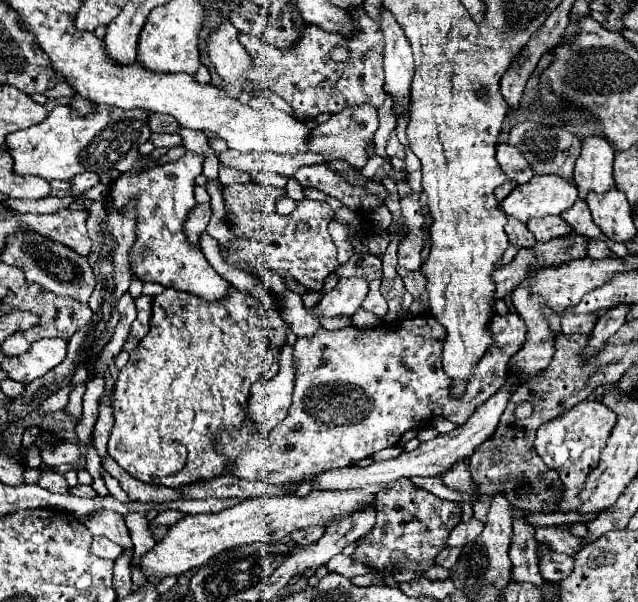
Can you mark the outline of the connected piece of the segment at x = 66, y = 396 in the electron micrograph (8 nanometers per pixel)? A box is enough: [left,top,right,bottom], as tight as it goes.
[42,382,72,412]

